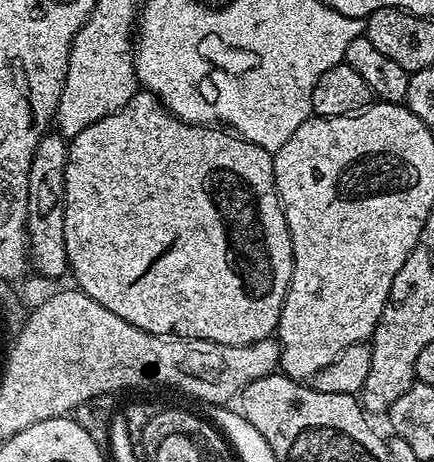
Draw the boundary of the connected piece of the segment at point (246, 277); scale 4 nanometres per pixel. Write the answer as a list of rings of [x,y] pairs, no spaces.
[[[139,90],[120,110],[116,110],[112,114],[108,114],[96,122],[92,122],[92,126],[80,130],[80,134],[76,134],[69,141],[66,154],[66,213],[64,214],[64,238],[66,239],[66,262],[72,276],[74,272],[74,280],[78,283],[75,285],[77,285],[80,291],[88,298],[100,302],[100,306],[112,310],[112,314],[124,318],[124,322],[128,322],[140,330],[167,338],[178,337],[183,340],[207,340],[208,342],[220,342],[228,346],[244,346],[252,342],[269,340],[277,333],[280,314],[282,313],[282,303],[286,297],[286,291],[290,285],[292,270],[294,269],[294,247],[290,241],[290,231],[286,225],[286,215],[282,213],[282,201],[278,199],[278,191],[274,185],[273,155],[271,155],[267,149],[256,146],[247,140],[243,140],[241,136],[235,134],[233,131],[223,130],[218,126],[189,124],[188,122],[179,120],[178,117],[168,111],[161,99],[152,92]]]

